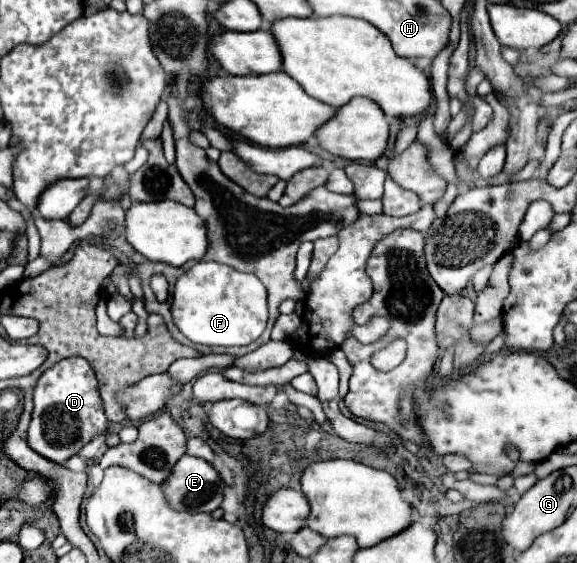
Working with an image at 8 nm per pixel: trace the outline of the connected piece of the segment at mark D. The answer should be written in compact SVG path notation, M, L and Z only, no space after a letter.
M68 357L42 373L33 392L28 445L54 463L66 463L94 435L106 433L108 419L98 393L98 381L90 363L81 357Z

